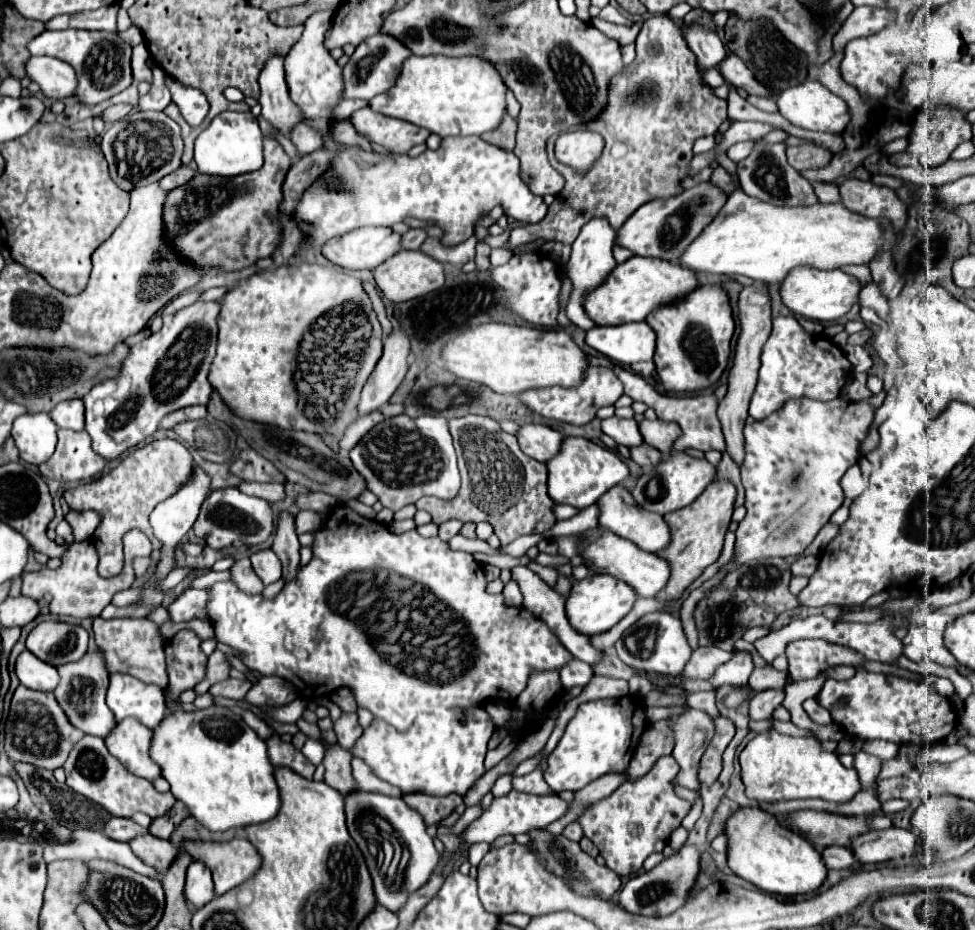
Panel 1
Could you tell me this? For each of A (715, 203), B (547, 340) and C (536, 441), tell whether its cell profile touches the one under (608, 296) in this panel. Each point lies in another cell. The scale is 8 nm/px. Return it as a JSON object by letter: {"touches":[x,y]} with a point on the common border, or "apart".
{"A":{"touches":[656,257]},"B":"apart","C":"apart"}

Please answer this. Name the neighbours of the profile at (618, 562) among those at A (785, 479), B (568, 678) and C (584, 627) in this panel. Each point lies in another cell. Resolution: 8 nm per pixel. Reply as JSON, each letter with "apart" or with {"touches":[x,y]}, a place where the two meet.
{"A":"apart","B":"apart","C":{"touches":[618,579]}}

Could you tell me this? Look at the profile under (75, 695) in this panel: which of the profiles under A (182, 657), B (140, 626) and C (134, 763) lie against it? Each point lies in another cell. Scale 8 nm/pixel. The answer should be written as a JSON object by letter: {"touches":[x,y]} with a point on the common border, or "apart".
{"A":"apart","B":{"touches":[104,659]},"C":{"touches":[110,730]}}

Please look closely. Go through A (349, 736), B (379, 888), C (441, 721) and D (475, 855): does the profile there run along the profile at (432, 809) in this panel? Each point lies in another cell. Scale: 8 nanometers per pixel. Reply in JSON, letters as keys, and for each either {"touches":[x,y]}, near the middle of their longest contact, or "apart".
{"A":"apart","B":{"touches":[414,811]},"C":{"touches":[433,795]},"D":"apart"}

